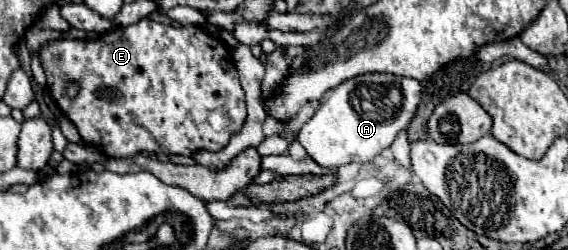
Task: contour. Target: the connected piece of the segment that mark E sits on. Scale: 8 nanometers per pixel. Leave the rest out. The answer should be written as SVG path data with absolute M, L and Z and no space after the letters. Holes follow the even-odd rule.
M143 18L137 24L125 26L125 28L113 28L105 34L99 36L99 40L57 40L57 42L49 42L39 50L39 56L43 60L43 68L47 74L47 86L53 94L53 98L57 100L59 108L67 114L67 118L77 126L83 142L99 148L105 156L117 156L117 158L125 158L125 156L135 156L139 152L157 152L157 154L177 154L177 156L193 156L199 150L209 150L209 152L217 152L221 148L225 148L229 144L229 138L233 134L237 134L247 118L247 110L245 110L245 92L239 84L239 76L237 76L237 68L233 64L231 52L229 48L209 36L203 28L199 26L181 26L181 28L173 28L173 26L165 26L161 22ZM67 80L79 80L81 90L77 94L77 98L69 98L65 94L65 82ZM217 116L217 126L211 122L211 118Z

